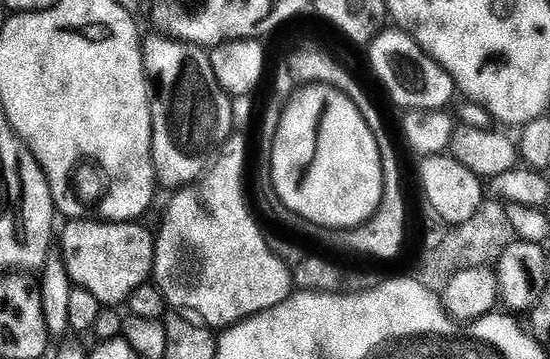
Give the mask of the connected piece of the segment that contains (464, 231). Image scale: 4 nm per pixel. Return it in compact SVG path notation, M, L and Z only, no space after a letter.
M485 200L478 212L470 216L470 220L457 226L448 226L441 238L435 238L432 234L425 236L424 247L420 250L420 274L418 273L422 285L433 292L442 292L446 284L450 284L450 280L460 272L483 266L491 267L500 261L502 252L506 252L506 248L510 248L517 237L508 223L505 207L499 201L496 202Z

